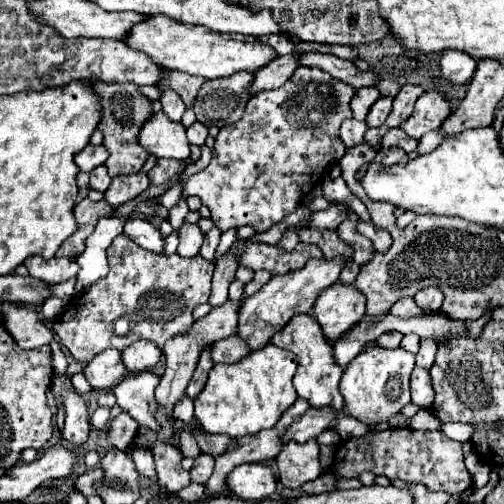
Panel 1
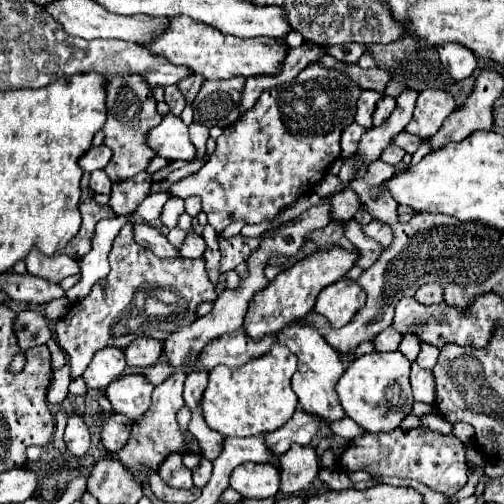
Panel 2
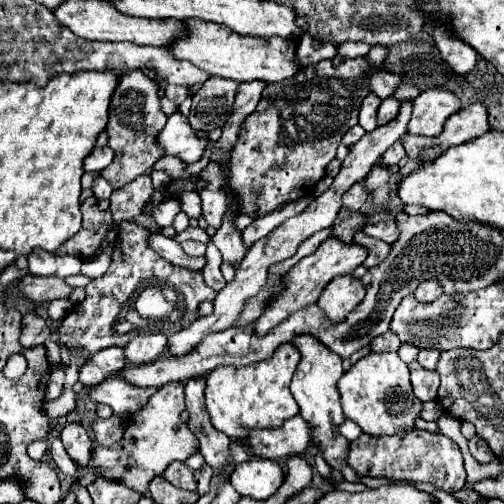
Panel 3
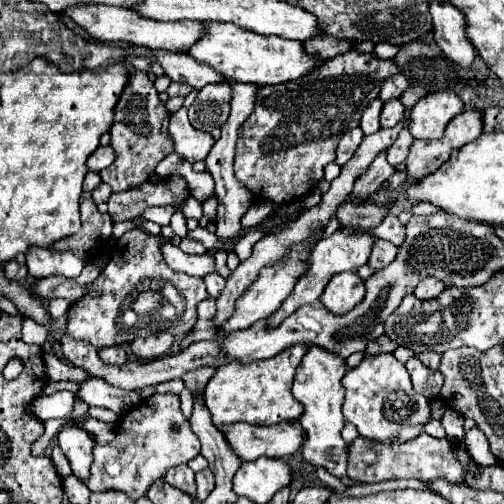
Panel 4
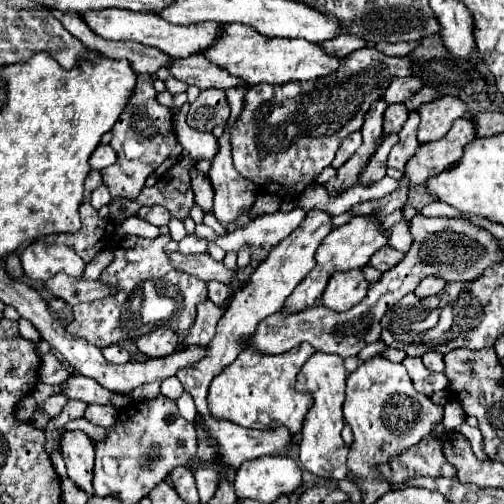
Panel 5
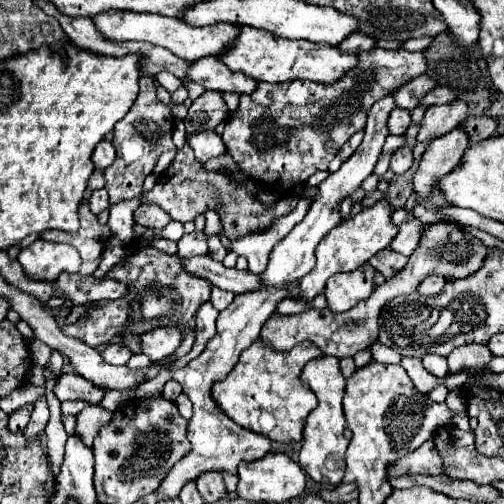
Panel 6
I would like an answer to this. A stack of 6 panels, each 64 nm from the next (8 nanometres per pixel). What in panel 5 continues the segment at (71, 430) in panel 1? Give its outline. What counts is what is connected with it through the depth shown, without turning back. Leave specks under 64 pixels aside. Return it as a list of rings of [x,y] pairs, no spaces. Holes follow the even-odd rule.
[[[64,432],[60,452],[66,462],[68,478],[88,494],[94,496],[92,468],[94,468],[94,444],[84,432]]]

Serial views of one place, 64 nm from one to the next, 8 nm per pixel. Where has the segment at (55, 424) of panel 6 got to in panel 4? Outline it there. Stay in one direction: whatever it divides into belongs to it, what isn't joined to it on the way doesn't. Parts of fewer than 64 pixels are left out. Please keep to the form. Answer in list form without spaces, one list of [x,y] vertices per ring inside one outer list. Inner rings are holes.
[[[43,352],[45,374],[49,382],[72,381],[81,383],[88,378],[82,368],[71,366],[59,359],[53,352]]]

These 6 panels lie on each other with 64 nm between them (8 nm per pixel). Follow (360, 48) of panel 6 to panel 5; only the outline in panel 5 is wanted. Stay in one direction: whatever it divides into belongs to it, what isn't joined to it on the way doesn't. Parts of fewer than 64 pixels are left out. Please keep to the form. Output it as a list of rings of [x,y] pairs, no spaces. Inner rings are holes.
[[[342,34],[342,36],[338,36],[338,40],[330,40],[328,44],[324,44],[324,48],[328,48],[328,52],[332,52],[334,56],[344,58],[344,56],[352,54],[354,50],[366,48],[366,40],[352,36],[352,34]]]

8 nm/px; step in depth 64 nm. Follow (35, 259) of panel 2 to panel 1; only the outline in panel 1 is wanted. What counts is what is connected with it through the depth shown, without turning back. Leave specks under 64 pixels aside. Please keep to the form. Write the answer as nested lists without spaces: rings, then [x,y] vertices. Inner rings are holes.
[[[28,256],[28,260],[24,260],[30,276],[38,278],[38,280],[44,280],[46,284],[58,284],[58,282],[64,282],[72,276],[78,274],[80,266],[76,264],[74,258],[50,258],[50,260],[44,260],[42,256]]]

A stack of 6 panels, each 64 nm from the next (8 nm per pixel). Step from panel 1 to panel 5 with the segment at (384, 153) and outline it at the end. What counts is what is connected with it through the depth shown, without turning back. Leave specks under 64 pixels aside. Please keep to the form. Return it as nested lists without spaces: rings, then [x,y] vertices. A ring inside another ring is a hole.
[[[410,112],[408,122],[404,124],[400,136],[400,142],[392,148],[390,156],[388,156],[388,166],[396,168],[396,170],[404,170],[406,162],[414,156],[416,148],[418,148],[418,140],[416,140],[416,130],[420,124],[420,114],[418,112]]]

